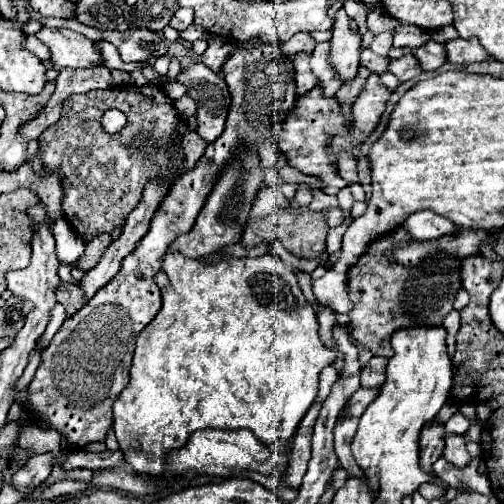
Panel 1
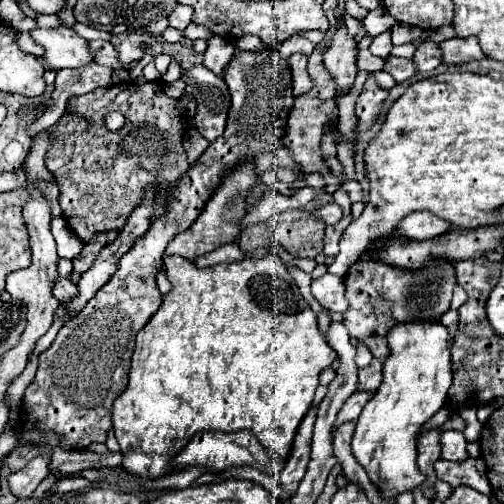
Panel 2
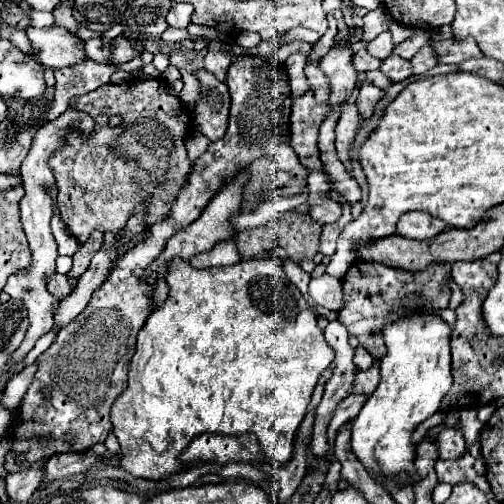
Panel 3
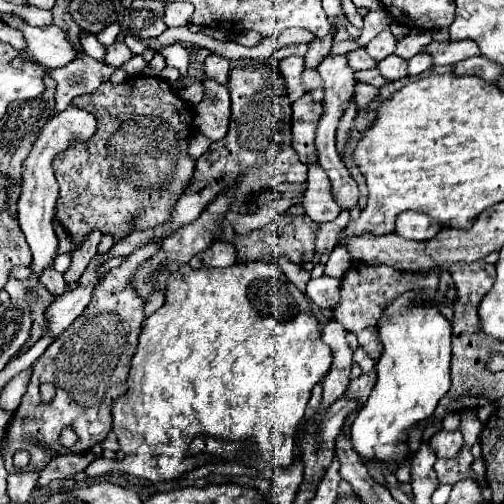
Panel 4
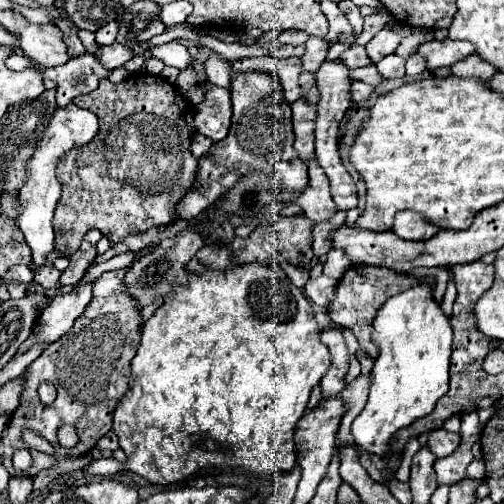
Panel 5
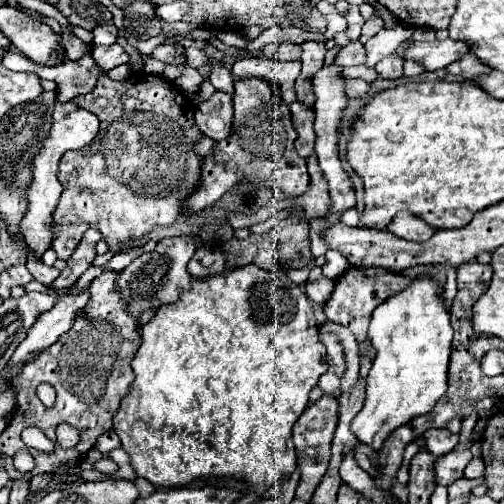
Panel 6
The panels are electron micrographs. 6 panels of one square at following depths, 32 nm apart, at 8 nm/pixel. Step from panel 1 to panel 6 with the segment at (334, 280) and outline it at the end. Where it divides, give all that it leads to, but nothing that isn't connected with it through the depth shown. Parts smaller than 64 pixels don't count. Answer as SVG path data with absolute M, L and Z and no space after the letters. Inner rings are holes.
M322 276L320 280L316 280L316 282L308 282L308 284L306 284L306 296L308 296L312 302L324 306L324 304L328 302L328 296L332 296L332 288L334 288L334 284L336 284L334 280Z

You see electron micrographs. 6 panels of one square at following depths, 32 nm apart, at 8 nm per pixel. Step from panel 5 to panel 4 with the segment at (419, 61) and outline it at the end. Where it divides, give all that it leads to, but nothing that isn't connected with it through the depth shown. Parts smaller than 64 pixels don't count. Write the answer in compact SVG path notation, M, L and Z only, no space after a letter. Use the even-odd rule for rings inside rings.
M424 50L408 60L410 76L420 76L422 72L426 72L430 68L432 68L432 56L428 56L428 52L424 52Z

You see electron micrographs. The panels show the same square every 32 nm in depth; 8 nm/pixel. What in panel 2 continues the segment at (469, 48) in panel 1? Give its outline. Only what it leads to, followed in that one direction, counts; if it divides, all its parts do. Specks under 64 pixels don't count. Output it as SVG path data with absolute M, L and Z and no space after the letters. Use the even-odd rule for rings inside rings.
M452 38L440 44L442 56L446 64L464 64L468 60L482 60L486 58L476 38Z

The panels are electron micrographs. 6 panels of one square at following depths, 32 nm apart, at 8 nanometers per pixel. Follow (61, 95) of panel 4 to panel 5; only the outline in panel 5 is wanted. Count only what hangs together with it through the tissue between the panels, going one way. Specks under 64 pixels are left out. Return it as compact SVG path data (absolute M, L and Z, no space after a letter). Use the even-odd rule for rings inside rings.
M82 54L78 58L68 60L58 68L44 68L44 78L50 78L58 84L56 88L56 104L58 108L66 108L76 96L88 94L98 88L102 78L108 78L112 70L104 68L94 56Z

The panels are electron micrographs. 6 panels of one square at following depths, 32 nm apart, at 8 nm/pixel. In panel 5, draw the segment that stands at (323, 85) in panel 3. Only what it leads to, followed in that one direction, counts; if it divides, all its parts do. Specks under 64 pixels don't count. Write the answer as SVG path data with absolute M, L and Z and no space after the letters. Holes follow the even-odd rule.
M301 73L299 82L302 88L302 97L305 97L308 102L318 102L320 100L320 92L316 87L316 78L313 73Z

